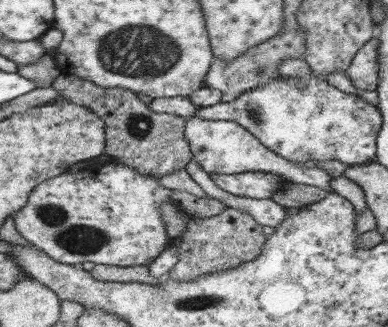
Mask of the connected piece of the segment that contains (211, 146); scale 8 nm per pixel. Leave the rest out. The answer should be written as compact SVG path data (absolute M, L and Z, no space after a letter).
M192 116L185 120L183 136L191 151L191 159L194 159L194 161L198 163L198 167L200 167L202 171L205 171L209 176L214 173L230 175L234 173L244 173L246 171L267 172L272 174L276 173L276 175L280 175L284 180L291 183L310 185L320 189L331 189L328 185L331 177L324 169L319 169L316 166L304 167L302 162L288 161L276 155L274 152L264 147L252 134L248 133L246 129L240 127L240 125L233 121L212 121Z

